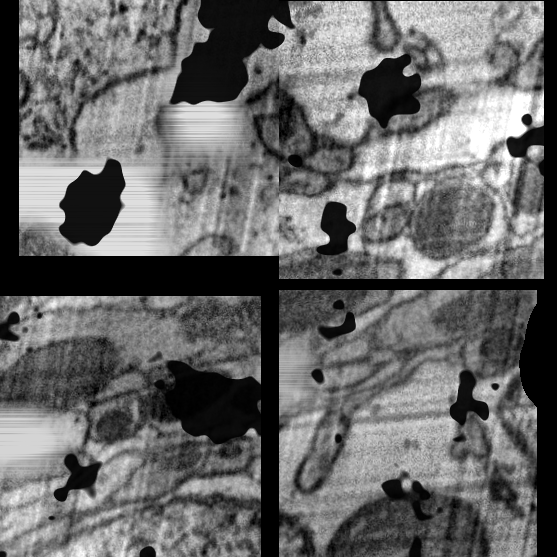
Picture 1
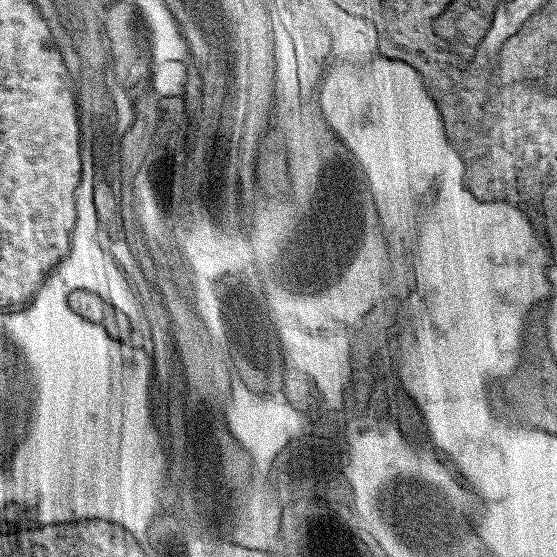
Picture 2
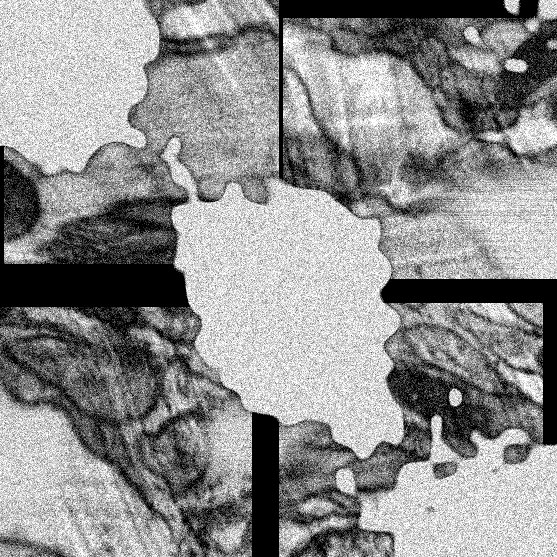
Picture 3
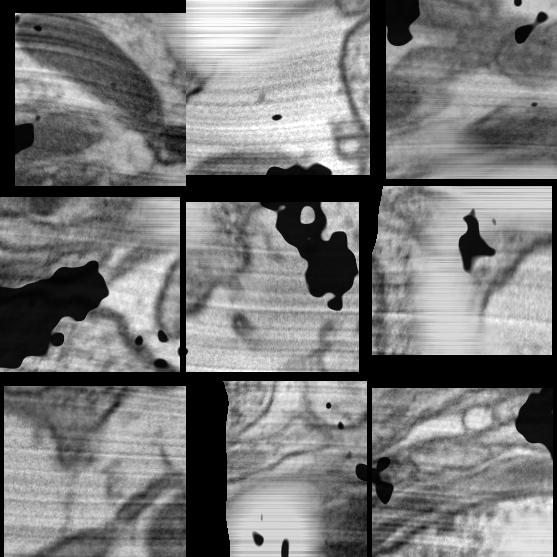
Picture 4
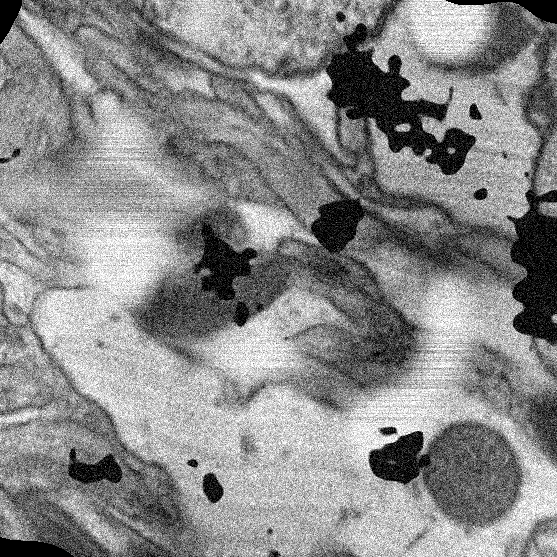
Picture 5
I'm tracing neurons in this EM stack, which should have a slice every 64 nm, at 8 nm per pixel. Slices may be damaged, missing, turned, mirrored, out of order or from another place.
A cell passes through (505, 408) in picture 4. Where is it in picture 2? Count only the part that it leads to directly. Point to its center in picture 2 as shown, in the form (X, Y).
(171, 129)

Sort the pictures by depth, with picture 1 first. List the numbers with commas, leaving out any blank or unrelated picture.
1, 2, 4, 5, 3

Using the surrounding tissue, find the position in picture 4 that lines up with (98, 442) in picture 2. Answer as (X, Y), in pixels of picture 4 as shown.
(281, 84)

